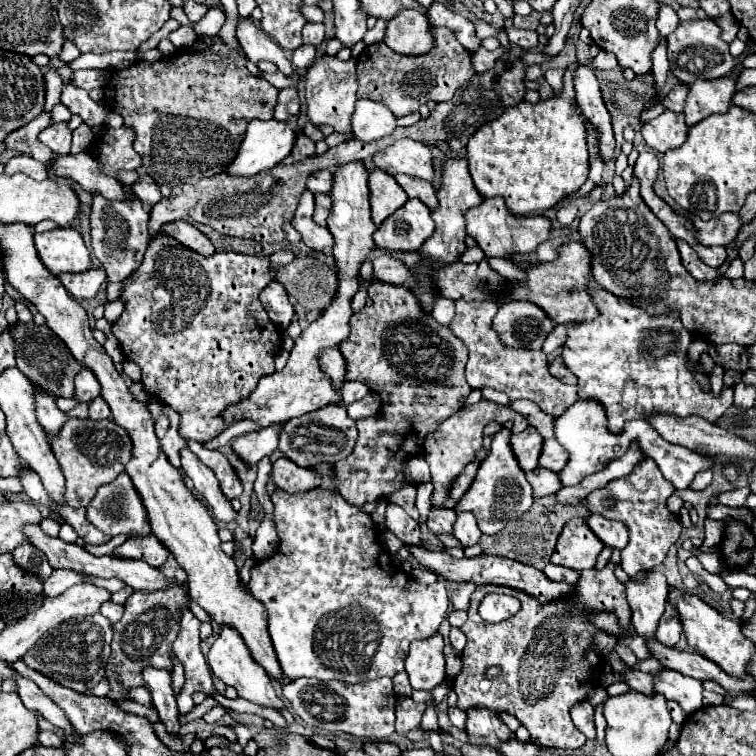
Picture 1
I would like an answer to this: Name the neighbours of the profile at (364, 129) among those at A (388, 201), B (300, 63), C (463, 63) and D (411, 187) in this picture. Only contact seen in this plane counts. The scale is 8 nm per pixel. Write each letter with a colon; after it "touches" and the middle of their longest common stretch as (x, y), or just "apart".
A: apart
B: apart
C: touches (382, 103)
D: apart

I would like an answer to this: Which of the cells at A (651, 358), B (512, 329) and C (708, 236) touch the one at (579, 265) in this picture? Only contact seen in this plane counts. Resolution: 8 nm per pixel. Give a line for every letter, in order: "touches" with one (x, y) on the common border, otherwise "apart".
A: touches (594, 303)
B: touches (537, 306)
C: apart

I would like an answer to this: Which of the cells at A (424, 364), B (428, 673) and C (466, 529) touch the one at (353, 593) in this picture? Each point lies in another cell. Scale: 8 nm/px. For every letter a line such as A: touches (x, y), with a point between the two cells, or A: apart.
A: touches (346, 500)
B: touches (409, 645)
C: apart

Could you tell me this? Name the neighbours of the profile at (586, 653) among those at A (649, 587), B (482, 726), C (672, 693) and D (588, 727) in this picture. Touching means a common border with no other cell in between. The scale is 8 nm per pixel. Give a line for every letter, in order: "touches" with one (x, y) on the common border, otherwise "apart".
A: touches (629, 605)
B: touches (482, 706)
C: apart
D: touches (573, 721)

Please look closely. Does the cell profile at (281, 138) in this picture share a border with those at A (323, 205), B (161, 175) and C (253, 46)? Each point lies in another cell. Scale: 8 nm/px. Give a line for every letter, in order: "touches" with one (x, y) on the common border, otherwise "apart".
A: apart
B: touches (243, 139)
C: apart

